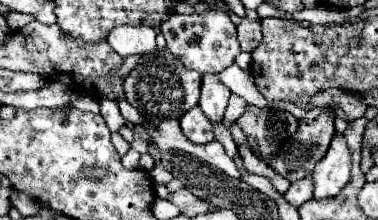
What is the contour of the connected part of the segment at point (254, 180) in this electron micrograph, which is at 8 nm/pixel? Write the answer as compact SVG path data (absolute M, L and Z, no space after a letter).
M238 154L236 159L234 159L236 165L240 168L242 174L242 180L247 184L257 189L258 191L266 194L269 198L272 198L278 204L278 198L283 198L280 196L275 189L273 188L270 180L264 176L259 176L256 174L251 174L247 170L244 169L243 161L241 156Z

